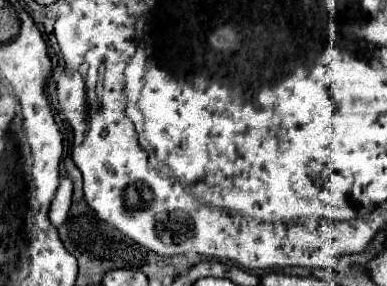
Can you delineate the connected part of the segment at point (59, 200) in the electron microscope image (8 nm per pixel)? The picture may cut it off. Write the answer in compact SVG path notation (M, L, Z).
M61 177L61 185L59 185L57 195L55 195L51 209L49 209L49 219L55 227L59 227L67 219L67 213L69 213L69 207L71 207L71 195L73 195L71 179Z

